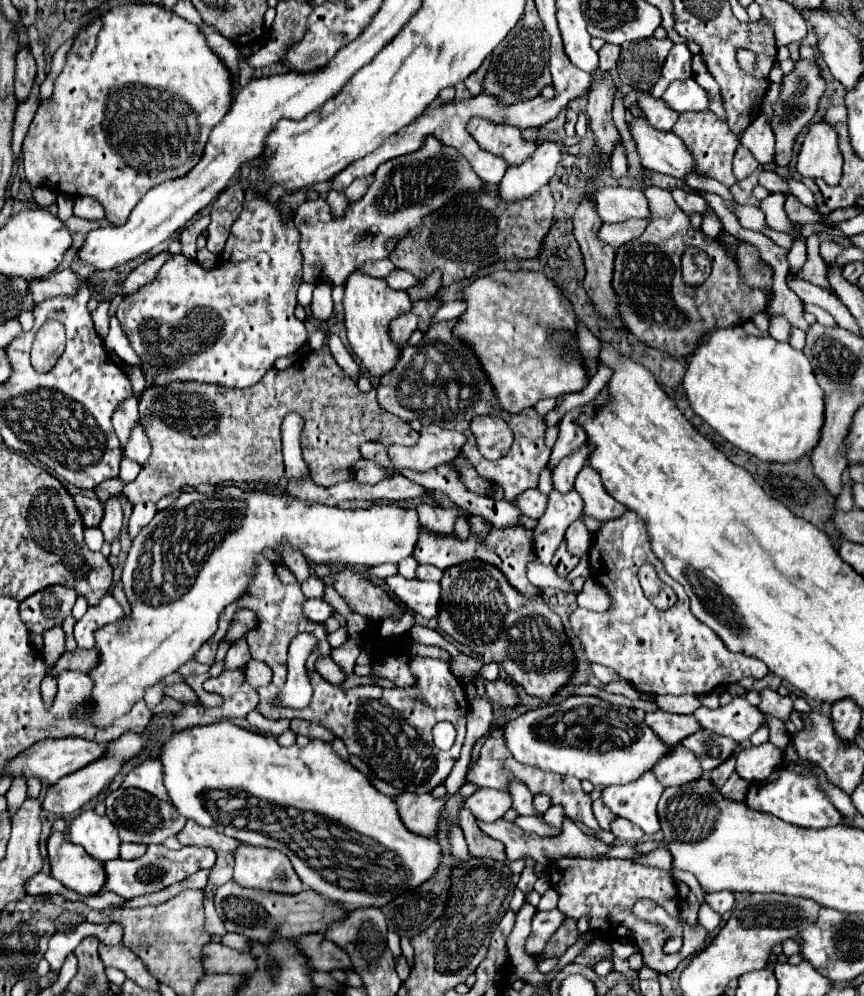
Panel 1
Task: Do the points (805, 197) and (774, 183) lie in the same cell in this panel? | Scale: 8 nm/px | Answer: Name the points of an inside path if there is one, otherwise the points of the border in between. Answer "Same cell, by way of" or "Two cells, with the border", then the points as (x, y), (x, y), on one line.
Two cells, with the border (774, 170), (775, 172), (777, 172), (777, 174), (780, 174), (781, 176), (783, 176), (785, 180), (787, 180), (789, 190), (792, 191), (792, 195)

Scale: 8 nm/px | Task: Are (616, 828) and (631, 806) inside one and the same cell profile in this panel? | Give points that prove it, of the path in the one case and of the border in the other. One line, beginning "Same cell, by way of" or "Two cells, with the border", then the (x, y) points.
Two cells, with the border (617, 817), (626, 818), (627, 820), (630, 820), (631, 822), (633, 822), (633, 824), (636, 824), (639, 828), (641, 828), (644, 834)

